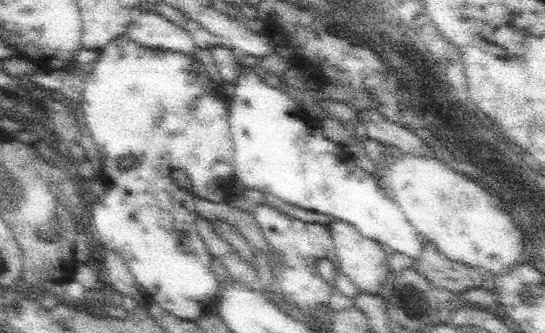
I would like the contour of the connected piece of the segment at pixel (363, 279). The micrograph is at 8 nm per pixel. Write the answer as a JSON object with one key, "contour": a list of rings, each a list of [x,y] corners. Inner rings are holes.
{"contour":[[[330,222],[328,224],[328,230],[330,230],[330,236],[332,236],[332,242],[334,242],[334,250],[336,250],[336,256],[338,256],[338,264],[340,264],[340,270],[342,274],[356,286],[360,288],[360,292],[366,292],[366,294],[378,294],[378,290],[382,288],[382,284],[386,282],[386,276],[388,276],[388,256],[382,248],[380,242],[374,242],[370,238],[364,238],[354,226],[346,224],[346,222]]]}

